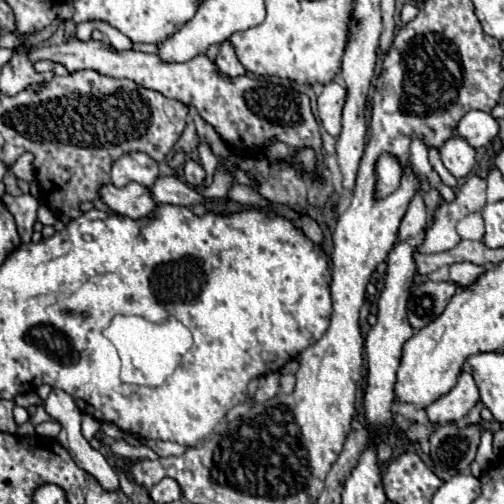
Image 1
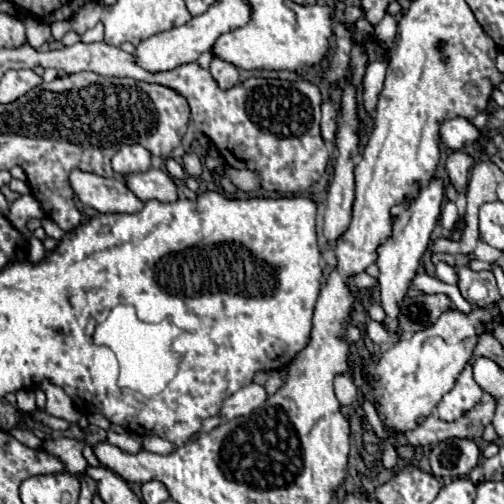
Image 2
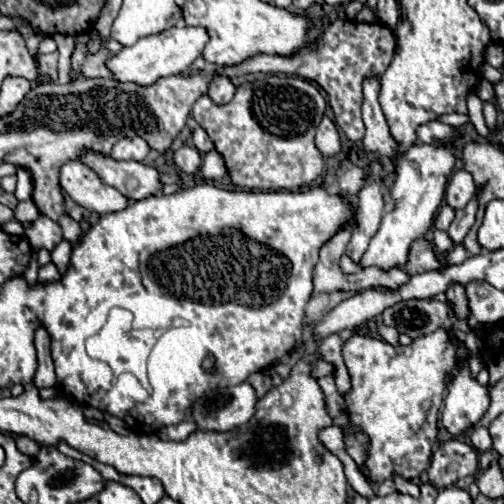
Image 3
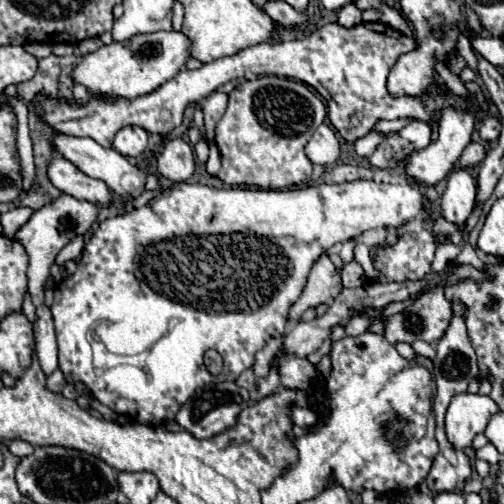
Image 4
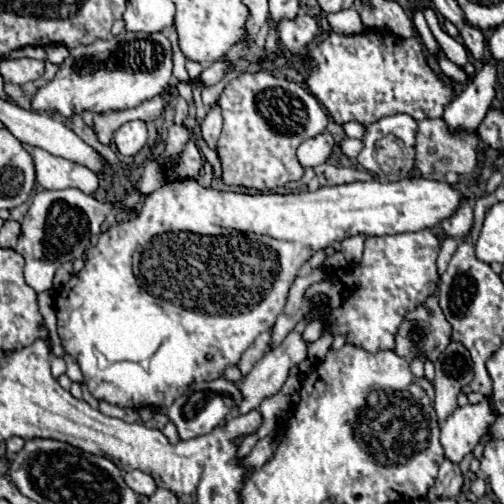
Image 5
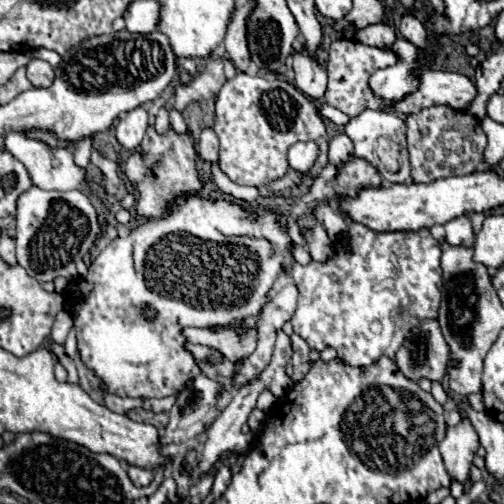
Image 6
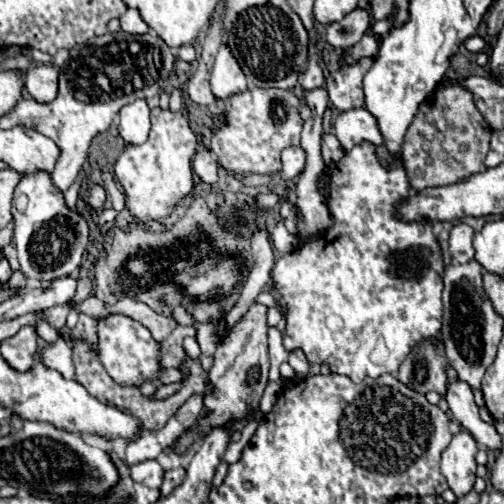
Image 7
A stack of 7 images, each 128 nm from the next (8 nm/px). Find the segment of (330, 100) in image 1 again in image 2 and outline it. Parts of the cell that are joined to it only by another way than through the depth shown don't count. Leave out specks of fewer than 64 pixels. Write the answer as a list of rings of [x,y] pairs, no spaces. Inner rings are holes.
[[[324,102],[322,104],[322,138],[324,140],[334,140],[336,136],[336,106],[334,102]]]

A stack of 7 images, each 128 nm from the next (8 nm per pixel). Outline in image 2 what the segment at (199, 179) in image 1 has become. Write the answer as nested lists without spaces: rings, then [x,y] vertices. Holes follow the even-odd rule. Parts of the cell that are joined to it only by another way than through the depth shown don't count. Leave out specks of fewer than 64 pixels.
[[[188,152],[188,154],[184,154],[184,170],[186,170],[186,174],[188,176],[192,176],[192,178],[198,178],[200,174],[202,174],[202,162],[200,162],[200,158],[196,156],[196,154],[192,154],[192,152]]]

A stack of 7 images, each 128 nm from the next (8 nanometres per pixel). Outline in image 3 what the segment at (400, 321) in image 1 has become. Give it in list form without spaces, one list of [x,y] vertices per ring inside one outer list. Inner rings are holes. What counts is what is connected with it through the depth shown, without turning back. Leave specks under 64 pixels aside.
[[[416,144],[416,148],[410,148],[404,156],[400,156],[400,164],[396,164],[398,170],[392,188],[392,202],[382,216],[380,230],[370,240],[364,260],[360,262],[362,268],[376,266],[382,270],[392,270],[392,268],[402,268],[408,262],[412,242],[416,238],[422,238],[430,230],[436,218],[436,212],[440,208],[448,184],[446,174],[452,174],[454,162],[456,162],[454,146]]]

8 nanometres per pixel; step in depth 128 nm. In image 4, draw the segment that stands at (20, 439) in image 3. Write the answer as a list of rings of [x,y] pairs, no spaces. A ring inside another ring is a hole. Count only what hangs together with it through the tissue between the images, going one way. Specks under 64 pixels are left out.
[[[12,440],[12,442],[8,444],[8,450],[10,450],[14,456],[20,456],[20,458],[34,452],[34,448],[32,448],[28,442],[24,442],[24,440]]]

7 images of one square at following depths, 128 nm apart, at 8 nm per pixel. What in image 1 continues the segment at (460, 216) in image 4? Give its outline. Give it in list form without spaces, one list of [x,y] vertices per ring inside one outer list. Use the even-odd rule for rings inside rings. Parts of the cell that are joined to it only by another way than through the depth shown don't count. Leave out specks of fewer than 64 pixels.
[[[452,136],[448,138],[442,148],[440,148],[440,156],[444,166],[456,176],[456,178],[464,178],[468,176],[468,172],[472,170],[472,166],[476,164],[474,156],[476,150],[460,136]]]

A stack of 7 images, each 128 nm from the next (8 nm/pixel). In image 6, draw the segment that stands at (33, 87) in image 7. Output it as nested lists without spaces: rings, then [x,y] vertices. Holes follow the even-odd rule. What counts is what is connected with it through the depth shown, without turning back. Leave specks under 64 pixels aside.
[[[34,58],[34,60],[26,66],[26,76],[28,76],[28,80],[30,80],[36,88],[42,88],[44,84],[52,84],[54,70],[52,70],[52,66],[50,66],[48,62]]]

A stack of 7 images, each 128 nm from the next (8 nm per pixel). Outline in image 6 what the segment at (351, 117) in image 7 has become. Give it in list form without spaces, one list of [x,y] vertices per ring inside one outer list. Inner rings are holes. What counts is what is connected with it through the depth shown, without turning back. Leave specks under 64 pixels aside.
[[[364,110],[360,116],[352,118],[350,124],[344,128],[344,132],[354,140],[354,156],[370,162],[378,172],[388,174],[390,182],[404,182],[410,180],[410,160],[408,160],[408,150],[406,150],[406,120],[390,114],[390,112],[376,112],[376,110]],[[386,138],[392,146],[388,146],[388,162],[392,164],[384,164],[384,160],[380,158],[382,154],[378,152],[378,140]],[[396,164],[396,166],[394,166]],[[396,170],[396,172],[394,172]]]

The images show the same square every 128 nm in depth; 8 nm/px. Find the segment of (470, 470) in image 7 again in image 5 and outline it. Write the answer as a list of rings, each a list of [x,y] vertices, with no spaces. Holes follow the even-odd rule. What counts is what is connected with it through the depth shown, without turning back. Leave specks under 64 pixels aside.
[[[490,398],[478,404],[458,406],[440,428],[440,442],[446,458],[460,462],[486,436],[492,420],[496,420],[496,414]]]

